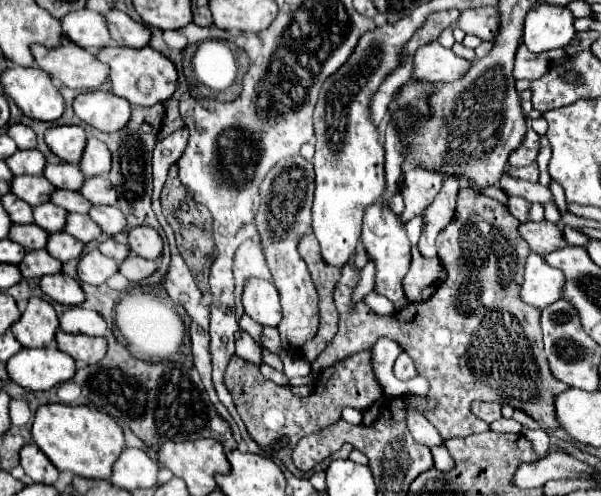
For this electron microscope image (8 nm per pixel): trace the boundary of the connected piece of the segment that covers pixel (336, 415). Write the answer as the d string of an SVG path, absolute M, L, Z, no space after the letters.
M371 350L357 352L351 358L327 368L319 376L313 394L307 398L293 396L289 386L277 386L275 382L269 382L267 378L263 378L257 364L247 362L237 354L231 358L231 362L225 370L225 386L233 394L237 412L239 412L241 420L245 422L251 438L269 456L273 452L273 456L277 460L281 460L287 466L287 470L293 472L297 478L309 478L313 474L313 472L297 470L291 462L291 452L303 436L319 432L319 430L327 428L329 424L337 422L341 418L343 408L349 406L349 408L357 408L357 410L367 410L383 396L383 388L379 386L377 376L373 374Z

